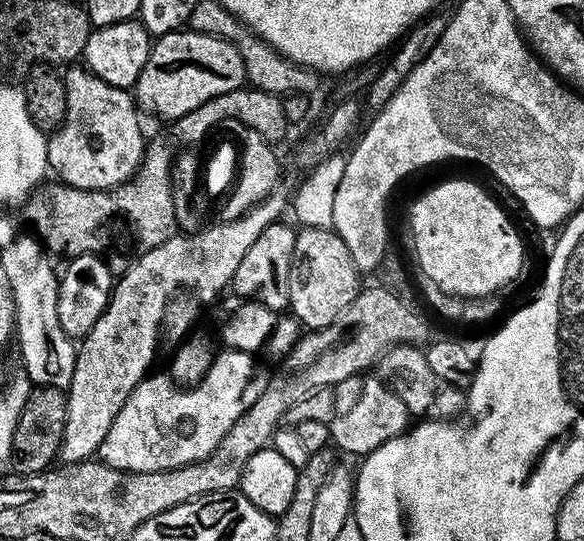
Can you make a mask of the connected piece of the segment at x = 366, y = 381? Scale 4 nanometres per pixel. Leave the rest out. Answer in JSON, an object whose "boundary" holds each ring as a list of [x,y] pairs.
{"boundary":[[[358,376],[343,380],[335,388],[337,407],[329,423],[332,445],[345,454],[370,454],[375,448],[387,444],[387,440],[398,438],[411,426],[411,415],[407,404],[399,398],[380,377]]]}

